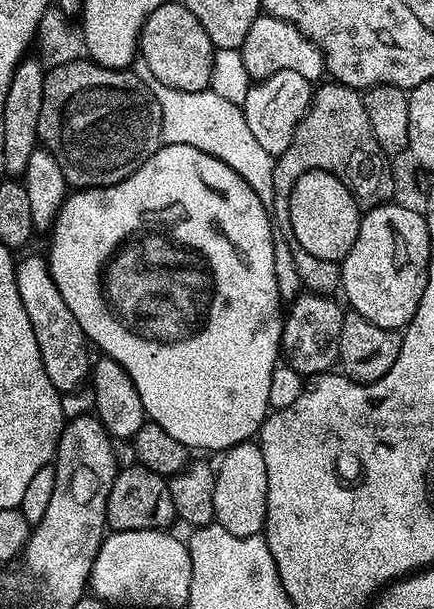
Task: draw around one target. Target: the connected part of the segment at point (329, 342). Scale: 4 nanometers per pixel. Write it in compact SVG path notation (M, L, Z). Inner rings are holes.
M310 291L300 292L297 300L290 302L283 319L282 356L287 357L295 373L304 373L307 379L330 373L336 368L339 359L339 340L345 309L335 302L336 298Z

